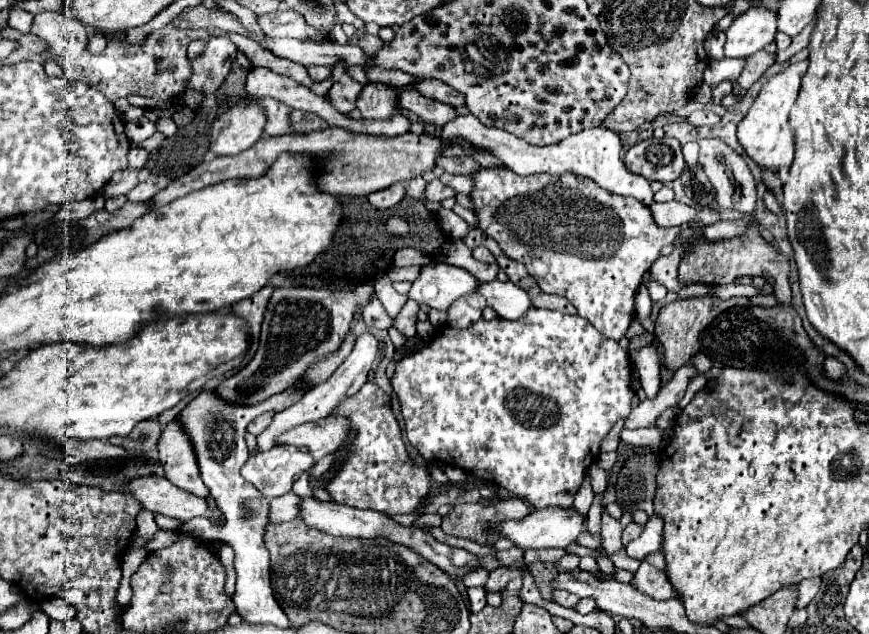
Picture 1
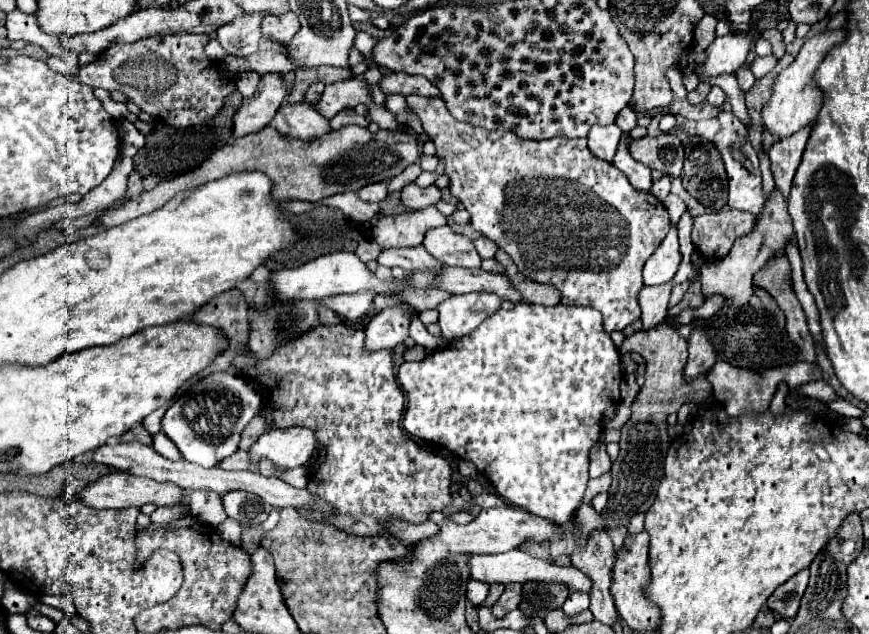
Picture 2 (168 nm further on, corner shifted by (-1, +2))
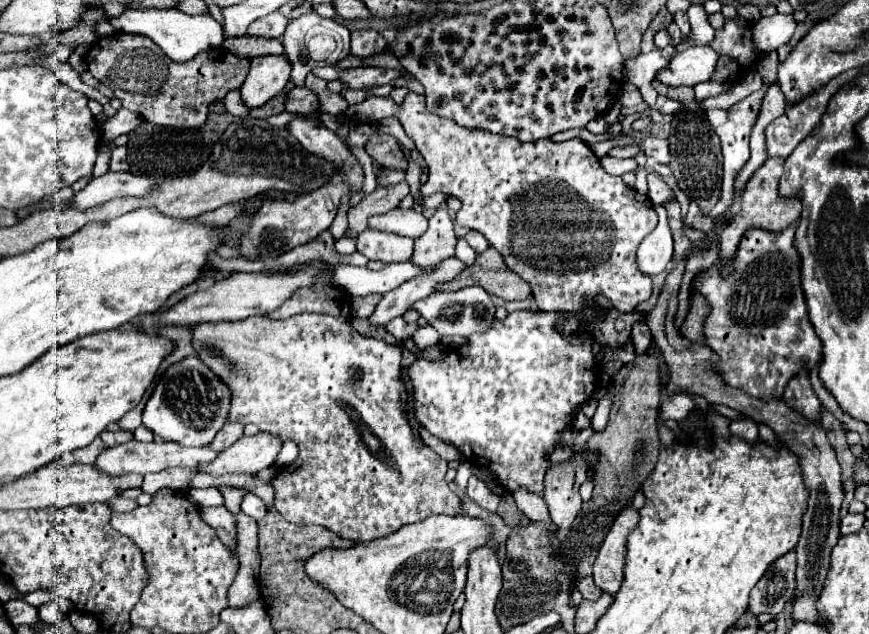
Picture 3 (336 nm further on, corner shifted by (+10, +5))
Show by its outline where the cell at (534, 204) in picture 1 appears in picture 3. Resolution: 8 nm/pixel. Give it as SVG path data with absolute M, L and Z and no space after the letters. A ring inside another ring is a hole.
M409 93L401 105L390 97L367 97L362 103L349 106L346 116L371 121L397 117L429 167L429 181L419 189L421 197L437 191L457 197L461 201L457 223L481 231L489 239L491 247L503 255L507 267L531 285L533 299L541 311L575 311L585 297L593 301L597 295L605 295L613 307L621 313L629 313L651 297L651 277L645 277L645 273L637 269L637 245L657 225L653 203L647 195L627 187L621 177L605 173L597 155L583 139L575 137L563 143L539 139L523 143L515 137L483 129L465 129L455 121L429 113L425 97L417 93Z

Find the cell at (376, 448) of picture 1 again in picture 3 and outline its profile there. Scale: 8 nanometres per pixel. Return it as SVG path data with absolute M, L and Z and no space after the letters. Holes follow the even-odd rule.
M299 313L295 317L281 319L281 321L275 321L269 317L249 317L249 319L223 321L223 323L199 323L193 327L193 341L191 343L193 343L193 349L197 351L197 357L213 373L217 373L217 377L221 377L221 381L225 381L225 385L229 385L229 391L233 393L229 421L235 421L241 425L255 423L261 433L273 433L273 435L281 437L283 441L291 439L293 443L297 443L299 455L297 455L297 461L293 463L295 469L291 469L291 465L285 465L281 469L281 473L277 473L273 483L271 483L275 489L273 507L283 515L285 521L289 521L293 525L301 525L301 527L303 525L323 525L343 539L363 543L363 541L371 541L375 537L391 535L399 527L403 527L407 523L423 521L429 515L441 515L441 513L443 515L459 515L463 511L461 497L455 495L445 481L447 461L441 459L435 451L431 451L409 423L409 415L407 415L409 395L407 395L407 387L405 387L403 377L401 377L401 353L395 345L389 345L389 343L373 339L373 337L365 337L359 331L355 331L349 321L343 321L343 319L337 321L335 317L321 315L321 313Z

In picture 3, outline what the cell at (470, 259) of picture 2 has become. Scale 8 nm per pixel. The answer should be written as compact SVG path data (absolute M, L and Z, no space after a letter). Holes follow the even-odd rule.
M439 209L429 219L429 229L415 239L415 251L411 261L413 265L421 267L437 265L439 261L455 255L455 243L457 235L453 231L453 221L445 209Z

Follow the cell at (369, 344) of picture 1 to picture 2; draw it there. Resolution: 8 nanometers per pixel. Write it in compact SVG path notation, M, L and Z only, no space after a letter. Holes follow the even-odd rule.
M386 308L372 316L366 326L364 346L368 352L390 350L408 338L410 312L402 308Z

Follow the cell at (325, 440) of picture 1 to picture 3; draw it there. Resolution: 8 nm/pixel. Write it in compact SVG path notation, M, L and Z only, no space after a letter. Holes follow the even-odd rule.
M257 433L253 437L241 437L231 447L219 453L209 465L201 465L199 473L221 477L225 473L257 473L271 467L281 451L281 439L269 433Z

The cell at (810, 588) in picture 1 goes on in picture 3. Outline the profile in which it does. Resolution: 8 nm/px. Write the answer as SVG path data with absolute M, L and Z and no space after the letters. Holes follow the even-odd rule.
M789 551L785 553L785 557L773 561L773 565L769 565L761 581L753 587L747 611L751 611L753 615L779 615L795 591L795 567L795 551Z

